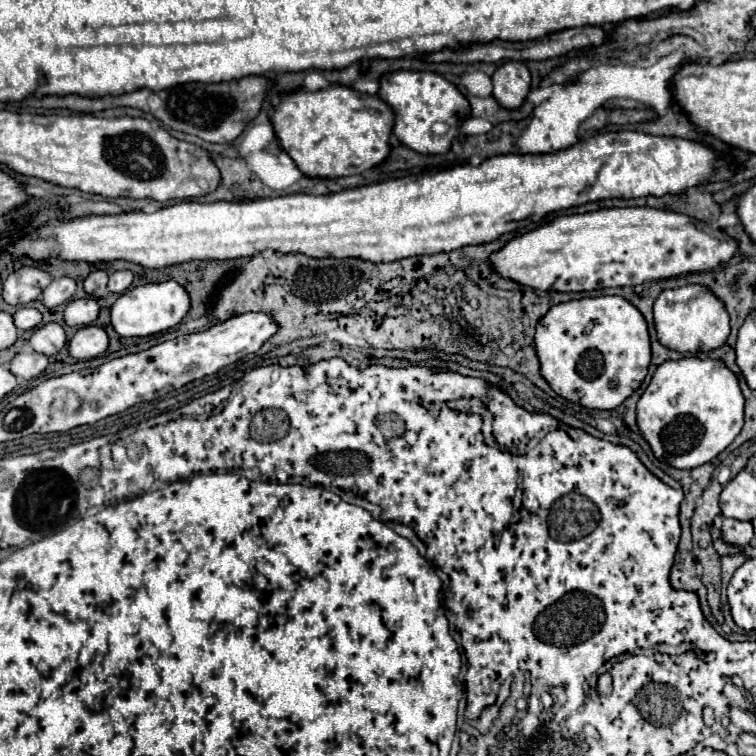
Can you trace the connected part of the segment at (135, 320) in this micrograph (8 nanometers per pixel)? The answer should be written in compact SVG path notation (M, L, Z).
M176 280L144 284L126 290L112 306L112 326L120 336L152 336L174 328L190 310L190 296Z

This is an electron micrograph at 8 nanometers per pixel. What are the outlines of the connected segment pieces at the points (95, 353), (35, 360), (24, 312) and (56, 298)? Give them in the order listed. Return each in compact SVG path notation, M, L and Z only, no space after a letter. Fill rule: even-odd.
M84 326L74 334L68 348L70 356L78 360L98 358L108 350L108 334L100 326Z
M26 350L26 352L20 352L14 356L14 360L8 364L12 374L18 376L18 378L36 378L38 374L42 374L48 366L48 356L46 354L40 354L40 352L34 352L34 350Z
M20 308L18 312L14 312L14 324L20 330L30 330L42 324L42 314L36 308Z
M56 278L52 280L52 284L42 292L42 302L48 308L54 308L58 304L64 304L72 298L72 294L76 292L76 282L72 278Z

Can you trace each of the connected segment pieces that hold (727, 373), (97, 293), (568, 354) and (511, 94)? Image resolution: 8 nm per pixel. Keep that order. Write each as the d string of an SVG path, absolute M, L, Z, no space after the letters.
M686 356L656 368L638 400L638 428L656 458L690 470L714 460L744 426L744 396L736 374L720 360Z
M94 270L86 280L84 280L84 290L94 296L94 298L102 298L108 294L108 274L104 270Z
M622 296L578 298L552 306L538 322L534 342L542 366L542 376L546 378L550 388L570 402L598 410L612 410L620 406L634 390L638 390L648 374L652 358L648 324L640 310Z
M504 62L492 74L494 98L504 108L520 108L530 92L530 72L524 62Z

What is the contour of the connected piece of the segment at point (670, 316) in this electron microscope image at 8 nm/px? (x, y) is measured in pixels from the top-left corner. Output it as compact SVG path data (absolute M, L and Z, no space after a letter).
M686 284L662 290L654 302L654 322L658 338L666 348L678 352L710 352L722 346L730 334L730 316L724 302L704 284Z

